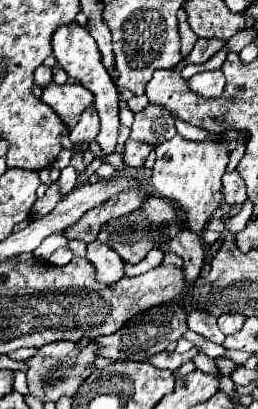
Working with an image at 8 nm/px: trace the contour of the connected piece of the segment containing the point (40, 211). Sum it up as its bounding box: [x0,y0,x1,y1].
[31,181,61,219]

